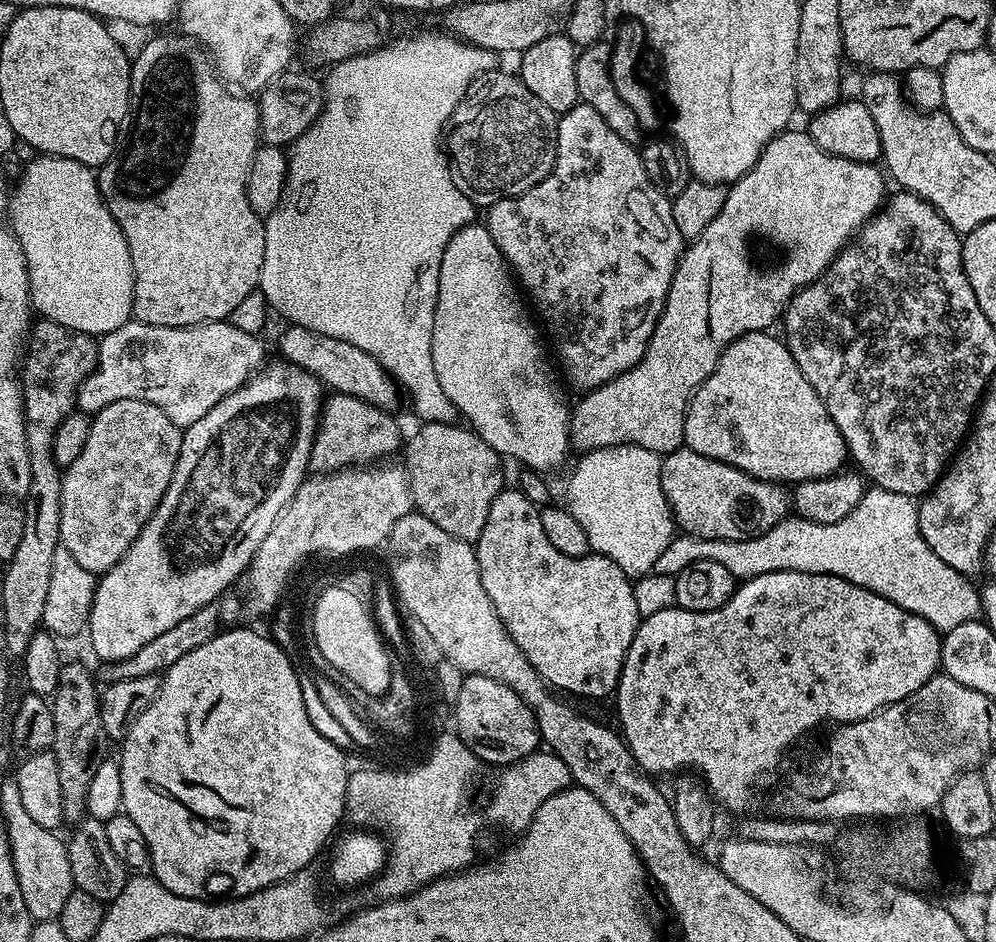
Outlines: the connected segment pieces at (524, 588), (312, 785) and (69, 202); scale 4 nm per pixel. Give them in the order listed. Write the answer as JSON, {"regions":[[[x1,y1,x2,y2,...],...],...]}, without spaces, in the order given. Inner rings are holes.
{"regions":[[[501,490,498,498,494,498,490,514,486,514,486,526,482,526,482,534,474,541,486,594,510,638,518,650,526,654,530,666,538,670,545,684,553,689,561,688,556,689,561,693,589,696,592,700,611,697,620,681,630,642,634,642,634,634,642,619,635,602,633,581,605,556,589,554,570,558,570,554,562,554,562,550,557,550,542,531,540,508,520,491,508,491]],[[248,628,217,632,214,638,210,638,210,642,202,642,198,650,190,650,190,654,178,658,178,662,174,662,174,666,163,673,154,702,150,702,150,706,146,706,146,710,138,714,119,745,123,815,134,818,138,830,142,830,142,835,146,838,146,846,152,859,151,875,156,877,159,884,166,886,166,890,182,898,235,898,254,894,258,890,269,888,271,884,288,880,311,865,308,863,323,850,324,843,331,838,340,819,346,816,350,767,344,761,339,746,334,741,327,740,316,729,316,724,308,713,308,704,304,701,304,688,300,685,287,654,280,647,271,635,264,633,263,636]],[[61,156,35,157,8,197,8,226,22,246,28,271,28,297,43,319,99,338,133,319,134,266,130,246,100,197,98,176,89,165]]]}

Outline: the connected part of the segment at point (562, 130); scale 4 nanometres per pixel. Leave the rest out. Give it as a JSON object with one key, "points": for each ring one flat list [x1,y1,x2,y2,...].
{"points":[[583,102,576,103,569,112,563,113,557,119,556,129,558,130,558,146,556,147,556,161,550,174,521,196,511,196,505,200,499,200,497,204,487,205,486,227,490,230,490,238,494,238,494,246,498,246,498,250,504,255,504,261,508,263,517,281,522,285,531,307,533,309,536,307,540,311,541,318,548,323,552,344,556,347,557,354,560,355,561,366,564,367,563,379,565,381,568,379,577,388,577,393,583,394,593,392,606,382,618,378,618,374,630,370,646,354,646,346,654,334,654,326,664,309,670,282,674,278,676,264,682,255,682,237,678,226,674,226,672,200,663,196,654,186,654,182,650,182,646,174,646,166,642,166,639,151,622,138,618,138,618,134,614,134,610,126,606,126,606,122,602,122,601,116,595,112,594,106]]}

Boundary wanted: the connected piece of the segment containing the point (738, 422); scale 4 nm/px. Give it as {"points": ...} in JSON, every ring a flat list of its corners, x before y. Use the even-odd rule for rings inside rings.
{"points":[[767,331,751,332,745,336,739,336,737,340,730,342,730,346,726,346,726,350,718,358,718,366,714,366,714,370,708,375,706,382,702,382,702,386,698,386,698,390,692,396,692,401,688,403,686,418,684,419,684,444,690,450,694,450,706,458,726,462,759,480,771,480,783,482,788,486,795,486,801,480,821,480,823,476,833,476,834,473,845,467,846,461,849,459,846,442,842,438,838,426,834,426,822,398,818,398,818,394,814,390,814,386,810,386,810,382,806,382,806,374,802,374,802,370,798,370,798,362,794,362,787,344,784,343,783,339,776,337,775,340,774,337,768,335,772,334]]}

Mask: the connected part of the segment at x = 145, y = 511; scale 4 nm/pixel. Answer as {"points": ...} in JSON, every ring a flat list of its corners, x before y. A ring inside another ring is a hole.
{"points":[[123,400,92,416,86,446,62,472,60,542,93,574,103,574,130,550,174,478,183,431,158,406]]}

